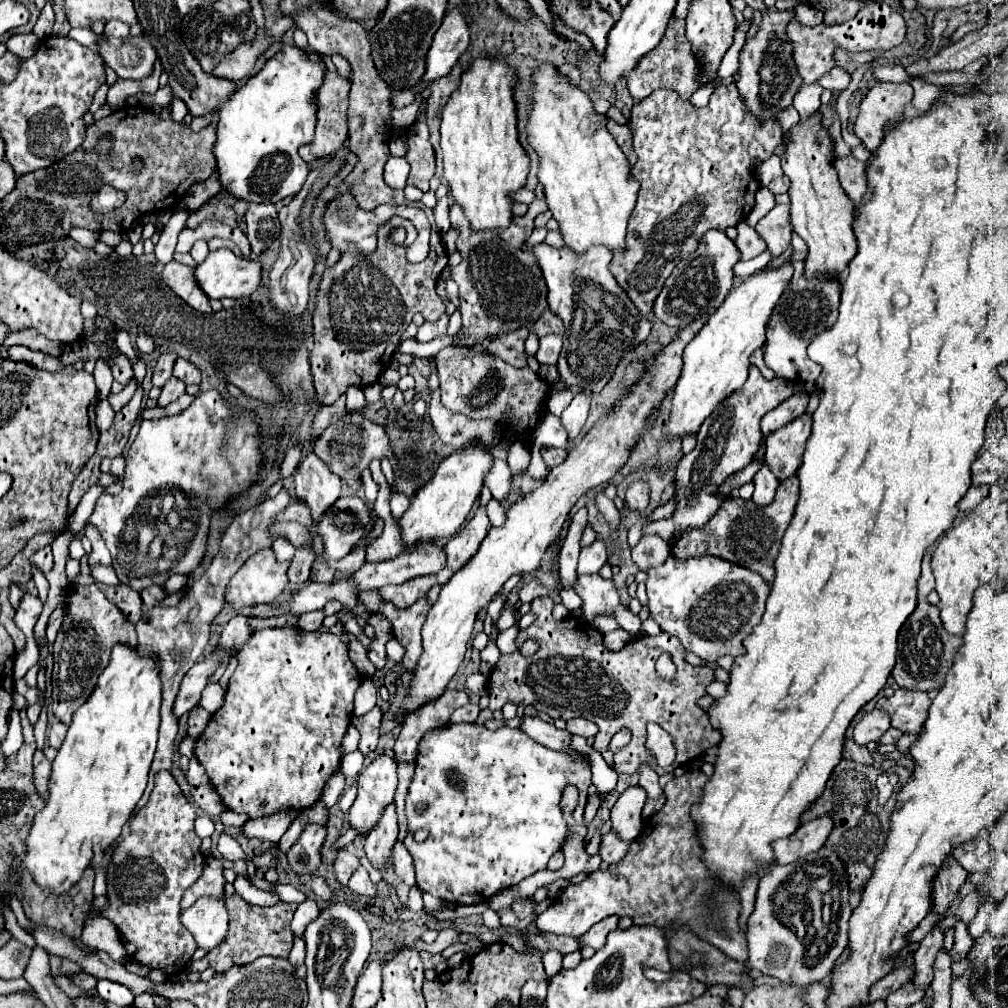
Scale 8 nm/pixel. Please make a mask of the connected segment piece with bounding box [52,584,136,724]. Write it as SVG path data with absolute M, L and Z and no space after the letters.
M94 584L88 586L70 586L66 594L68 614L62 622L58 638L54 642L54 670L52 670L52 712L54 716L70 724L70 718L78 706L82 706L92 694L100 672L106 668L110 660L112 646L116 642L136 644L134 624L126 622L122 612L112 604L112 608L104 608L108 598L98 592Z

